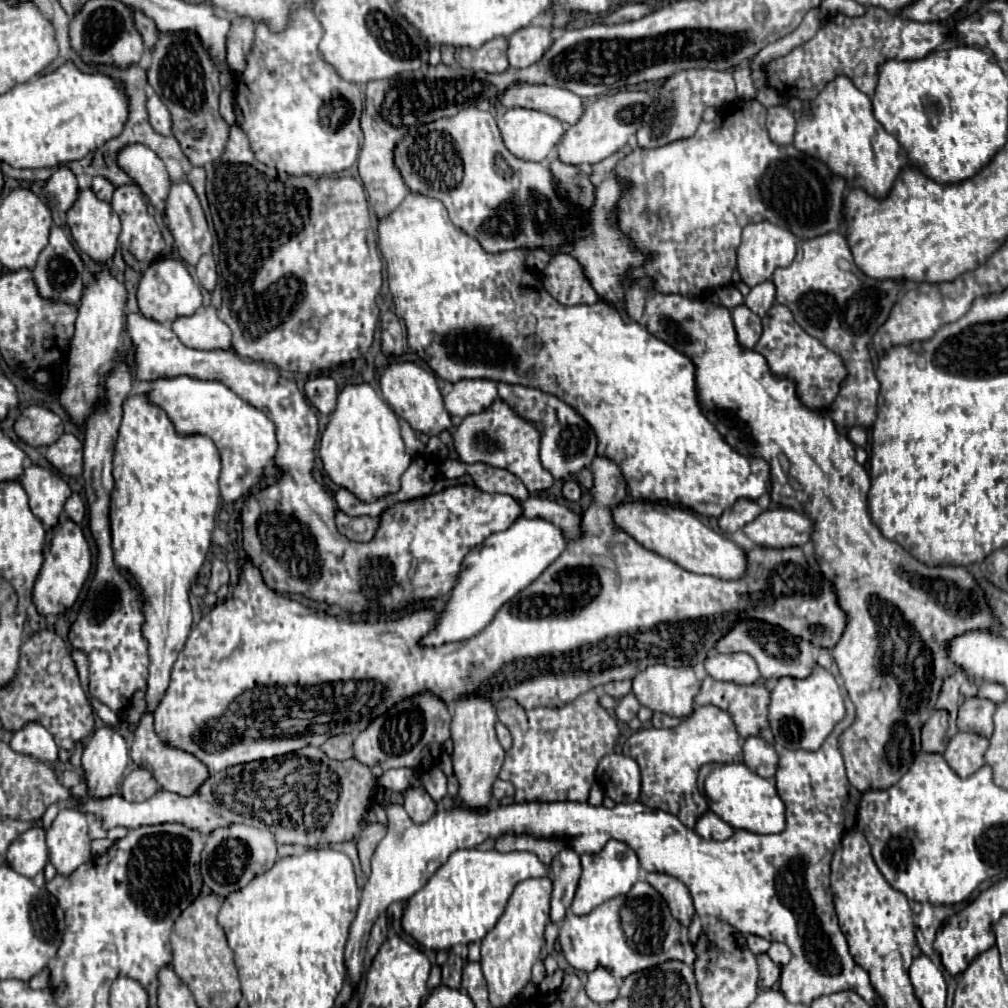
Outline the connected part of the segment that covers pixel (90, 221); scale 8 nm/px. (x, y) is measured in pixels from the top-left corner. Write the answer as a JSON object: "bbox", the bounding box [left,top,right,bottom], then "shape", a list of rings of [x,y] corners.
{"bbox":[68,190,120,262],"shape":[[[80,190],[80,196],[76,204],[68,210],[68,226],[72,232],[72,238],[76,240],[78,248],[86,252],[94,262],[106,262],[114,256],[118,248],[118,234],[120,234],[120,220],[118,214],[112,210],[108,202],[102,202],[96,198],[92,190]]]}

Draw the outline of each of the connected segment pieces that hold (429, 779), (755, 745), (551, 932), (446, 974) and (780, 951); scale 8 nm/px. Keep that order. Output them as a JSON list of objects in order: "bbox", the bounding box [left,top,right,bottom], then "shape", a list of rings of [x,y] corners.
[{"bbox":[422,768,446,802],"shape":[[[430,768],[422,774],[422,784],[426,788],[426,792],[436,800],[442,802],[446,796],[446,776],[440,768]]]},{"bbox":[744,736,778,778],"shape":[[[750,736],[744,742],[744,764],[762,778],[772,778],[778,768],[778,754],[760,736]]]},{"bbox":[540,922,560,958],"shape":[[[550,922],[550,924],[546,926],[546,946],[544,946],[540,958],[546,958],[546,956],[552,952],[552,948],[554,948],[554,940],[558,938],[558,928],[560,928],[560,926],[554,924],[554,922]]]},{"bbox":[442,954,464,988],"shape":[[[450,954],[450,958],[446,960],[446,964],[442,966],[442,984],[450,986],[450,988],[460,988],[462,982],[462,966],[464,966],[464,958]]]},{"bbox":[768,942,790,966],"shape":[[[772,942],[770,950],[768,950],[768,956],[778,964],[778,966],[786,966],[790,962],[790,950],[786,944],[782,942]]]}]

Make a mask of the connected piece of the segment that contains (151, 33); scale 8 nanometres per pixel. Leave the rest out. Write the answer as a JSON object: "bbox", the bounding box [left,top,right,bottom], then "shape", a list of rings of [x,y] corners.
{"bbox":[132,10,156,50],"shape":[[[132,10],[132,16],[134,16],[134,26],[138,28],[138,32],[144,40],[144,46],[148,50],[152,50],[154,44],[156,44],[156,24],[154,24],[154,20],[150,20],[146,14],[142,14],[138,10]]]}

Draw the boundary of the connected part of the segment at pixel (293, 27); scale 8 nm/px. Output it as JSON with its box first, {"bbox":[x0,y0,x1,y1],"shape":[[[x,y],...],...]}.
{"bbox":[234,8,362,176],"shape":[[[294,8],[290,24],[282,32],[270,32],[268,24],[256,24],[252,50],[246,56],[242,76],[236,74],[234,114],[236,124],[250,140],[256,160],[292,176],[324,176],[350,168],[360,150],[362,88],[342,80],[320,58],[318,42],[322,26],[308,8]]]}

